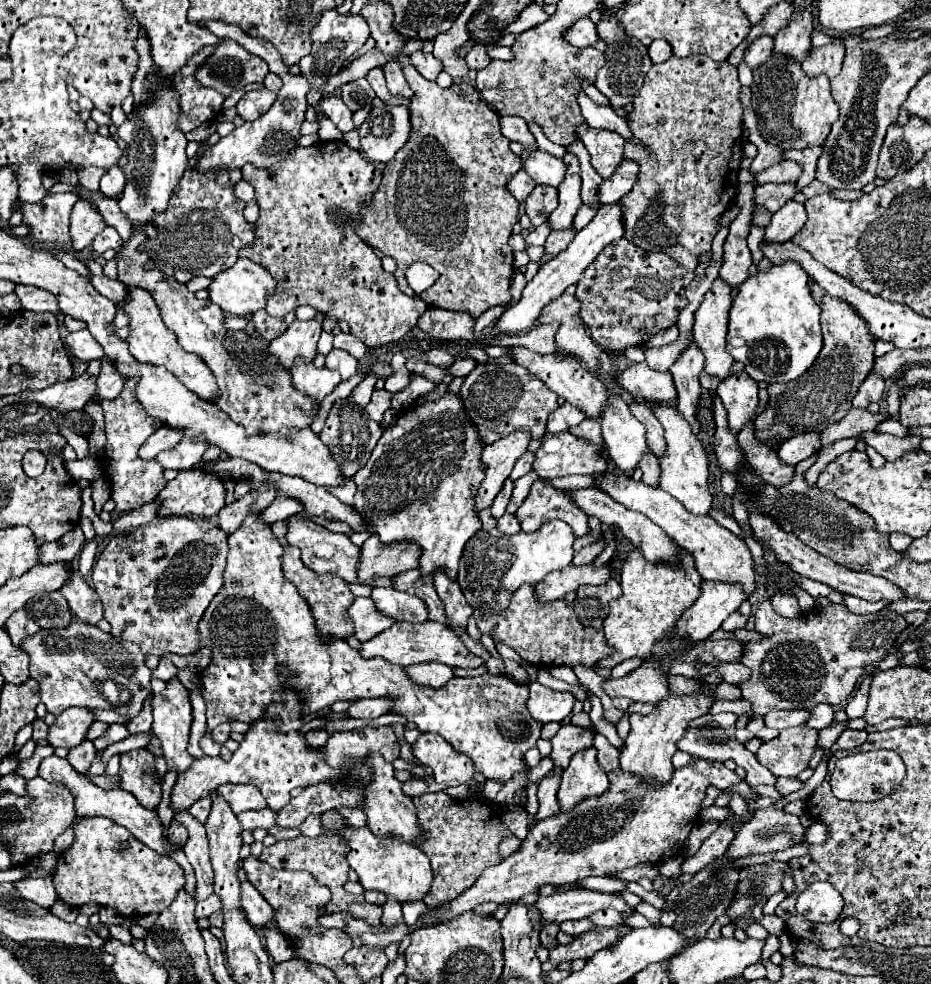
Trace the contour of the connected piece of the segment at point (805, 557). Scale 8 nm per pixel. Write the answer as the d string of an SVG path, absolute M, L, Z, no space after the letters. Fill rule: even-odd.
M748 512L748 520L750 520L750 526L754 530L754 534L764 540L778 556L778 560L782 560L788 568L792 568L794 572L806 576L806 578L812 578L816 582L822 582L822 584L828 584L830 588L838 590L838 592L846 592L846 594L852 594L852 596L858 596L858 598L864 598L864 600L870 600L870 602L878 602L878 600L900 600L904 598L904 594L900 594L900 590L896 590L896 586L892 586L890 582L884 582L884 578L876 578L874 574L864 574L864 572L854 572L854 570L848 570L846 566L840 566L836 562L832 562L830 558L824 558L820 554L816 554L816 550L808 548L804 542L800 542L794 534L788 534L784 528L780 528L770 516L766 514L760 514L760 512Z

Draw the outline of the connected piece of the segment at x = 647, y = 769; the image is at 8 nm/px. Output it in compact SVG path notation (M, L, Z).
M668 690L668 694L656 704L656 708L650 714L630 714L630 734L626 738L626 748L620 752L620 768L652 778L654 782L666 782L672 776L672 754L678 750L676 742L684 736L684 732L688 730L690 722L694 718L700 718L704 714L708 714L708 710L712 708L712 704L716 702L716 698L712 694L708 694L706 690L694 690L692 694L672 694Z

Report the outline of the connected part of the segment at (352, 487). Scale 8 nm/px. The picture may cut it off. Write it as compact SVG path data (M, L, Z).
M348 480L344 486L340 486L340 488L334 488L334 486L330 486L328 490L332 490L332 494L340 500L340 502L344 502L344 504L348 504L348 506L354 506L354 494L356 494L356 484L352 482L352 480Z

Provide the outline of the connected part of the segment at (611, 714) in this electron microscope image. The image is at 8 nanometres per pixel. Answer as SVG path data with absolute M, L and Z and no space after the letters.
M602 690L598 692L598 698L602 700L602 706L604 706L604 718L606 718L608 722L612 722L612 724L618 724L618 720L622 718L622 712L620 712L618 708L614 708L612 700L610 700Z

